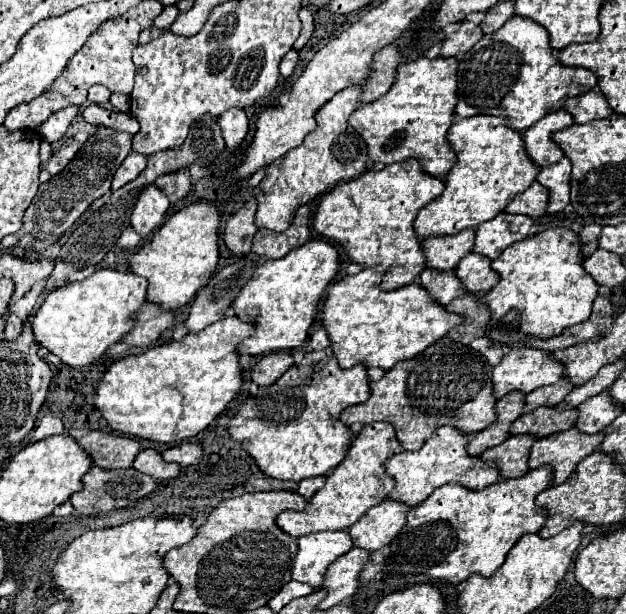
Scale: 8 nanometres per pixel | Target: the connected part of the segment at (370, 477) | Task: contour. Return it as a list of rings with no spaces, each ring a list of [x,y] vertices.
[[[372,422],[364,426],[350,442],[344,460],[328,474],[328,484],[324,484],[324,488],[320,488],[308,500],[304,510],[284,510],[276,518],[278,528],[288,532],[292,538],[308,536],[310,532],[350,528],[370,506],[384,502],[388,492],[394,488],[394,480],[390,476],[384,476],[384,462],[396,452],[400,452],[400,444],[396,442],[394,428],[390,424]]]

